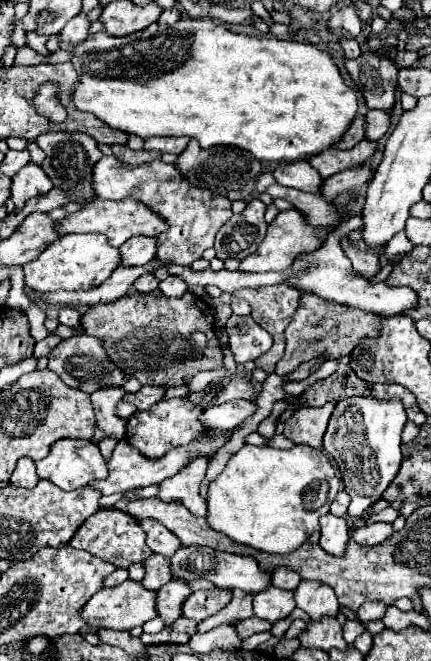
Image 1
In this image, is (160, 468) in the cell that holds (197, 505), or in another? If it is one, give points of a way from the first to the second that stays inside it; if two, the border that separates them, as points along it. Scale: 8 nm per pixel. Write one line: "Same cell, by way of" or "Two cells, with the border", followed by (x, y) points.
Two cells, with the border (159, 484), (169, 477), (174, 477), (191, 461), (201, 457), (210, 458)

